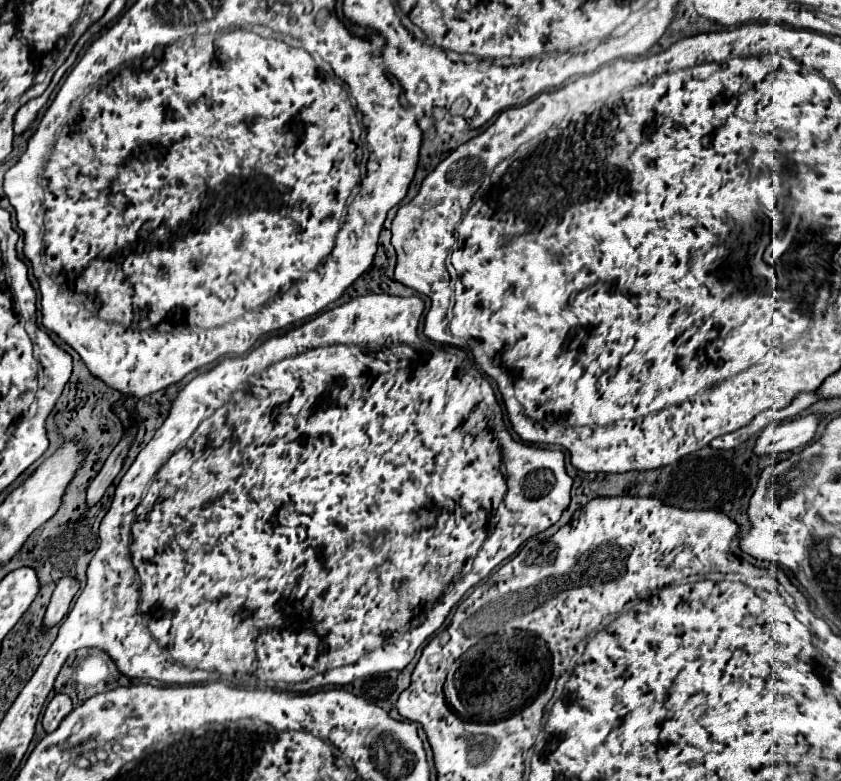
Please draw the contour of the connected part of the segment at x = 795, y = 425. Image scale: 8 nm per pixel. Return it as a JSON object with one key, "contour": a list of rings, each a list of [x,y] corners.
{"contour":[[[808,415],[794,421],[768,425],[754,443],[756,455],[780,455],[788,451],[798,451],[808,445],[820,425],[822,417]]]}

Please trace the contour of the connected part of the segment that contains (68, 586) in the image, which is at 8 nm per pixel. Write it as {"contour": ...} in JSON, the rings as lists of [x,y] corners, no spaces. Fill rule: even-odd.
{"contour":[[[64,577],[58,581],[54,593],[52,593],[52,599],[48,603],[48,609],[46,609],[46,615],[44,615],[44,621],[42,621],[42,627],[44,631],[48,631],[50,627],[58,625],[68,609],[70,609],[70,601],[72,597],[78,593],[78,581],[72,579],[72,577]]]}

